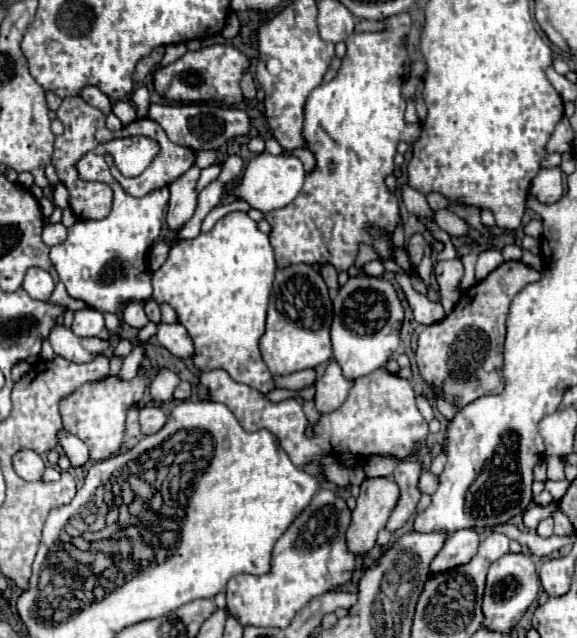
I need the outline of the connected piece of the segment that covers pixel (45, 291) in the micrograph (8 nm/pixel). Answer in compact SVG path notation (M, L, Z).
M31 267L25 275L25 281L23 281L23 289L29 293L29 297L33 299L41 299L41 301L47 301L55 289L55 283L49 275L49 271L45 269L39 269L39 267Z

